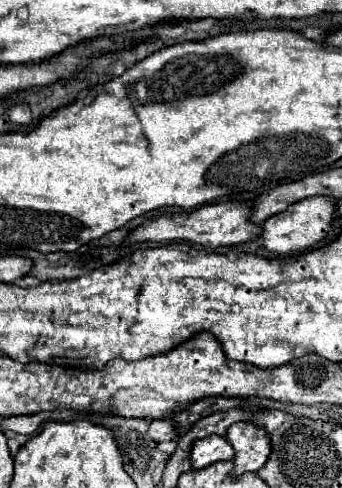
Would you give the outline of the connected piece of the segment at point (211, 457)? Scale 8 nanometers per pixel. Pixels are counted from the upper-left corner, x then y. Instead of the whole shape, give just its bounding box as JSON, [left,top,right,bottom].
[191,434,233,468]

